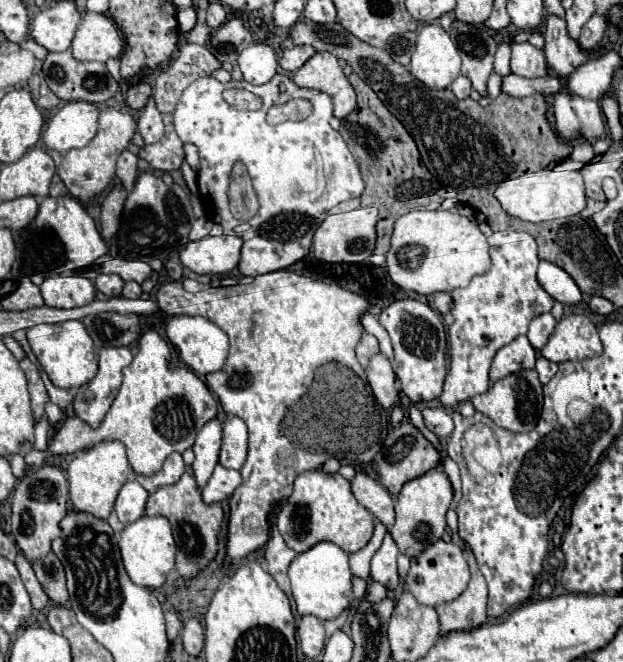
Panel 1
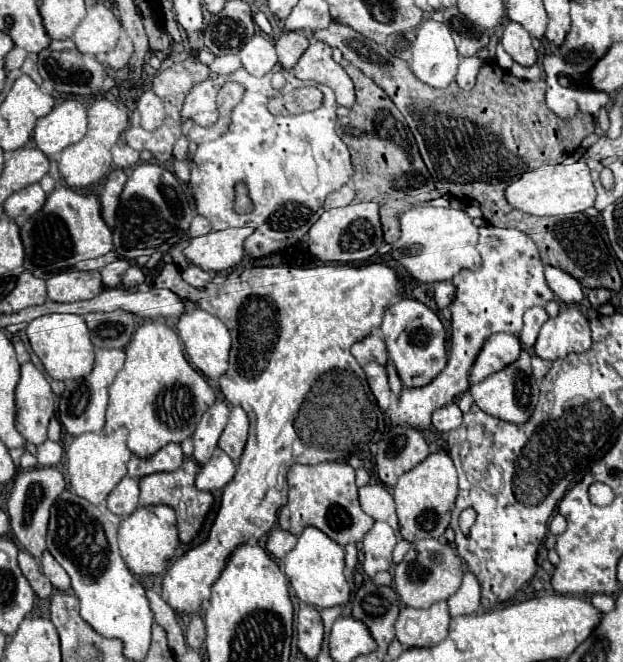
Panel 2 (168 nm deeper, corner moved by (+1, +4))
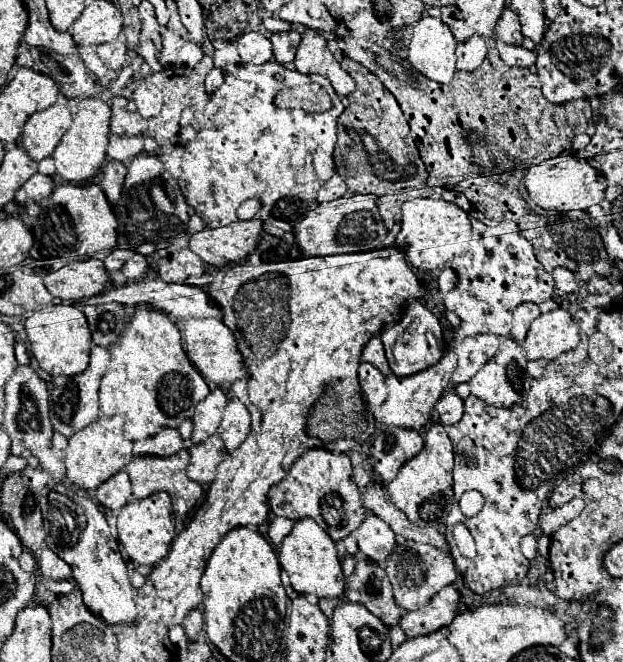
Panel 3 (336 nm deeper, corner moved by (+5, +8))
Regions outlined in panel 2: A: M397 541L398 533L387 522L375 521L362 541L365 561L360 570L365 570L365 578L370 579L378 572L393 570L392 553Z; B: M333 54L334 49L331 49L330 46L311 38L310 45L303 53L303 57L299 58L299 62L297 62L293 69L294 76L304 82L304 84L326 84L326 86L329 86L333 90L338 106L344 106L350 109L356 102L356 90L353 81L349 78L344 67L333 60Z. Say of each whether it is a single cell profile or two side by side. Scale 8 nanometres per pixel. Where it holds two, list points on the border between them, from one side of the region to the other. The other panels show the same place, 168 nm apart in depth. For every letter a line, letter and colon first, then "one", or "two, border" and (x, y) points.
A: one
B: one

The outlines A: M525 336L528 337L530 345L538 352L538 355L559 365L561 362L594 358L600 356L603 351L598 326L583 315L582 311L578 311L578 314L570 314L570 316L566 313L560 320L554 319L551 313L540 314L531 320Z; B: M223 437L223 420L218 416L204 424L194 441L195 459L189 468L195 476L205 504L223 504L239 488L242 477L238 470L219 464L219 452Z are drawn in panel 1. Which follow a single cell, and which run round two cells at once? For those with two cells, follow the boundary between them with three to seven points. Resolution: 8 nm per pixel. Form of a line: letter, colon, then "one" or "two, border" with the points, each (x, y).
A: two, border (557, 320), (553, 330), (538, 352)
B: two, border (218, 462), (207, 482), (201, 488), (201, 491)

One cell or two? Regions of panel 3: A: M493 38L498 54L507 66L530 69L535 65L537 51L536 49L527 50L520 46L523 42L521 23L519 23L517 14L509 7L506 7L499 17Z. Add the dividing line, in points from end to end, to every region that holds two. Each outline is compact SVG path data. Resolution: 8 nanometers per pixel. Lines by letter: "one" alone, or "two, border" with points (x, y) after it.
A: two, border (494, 35), (507, 44), (519, 45)

